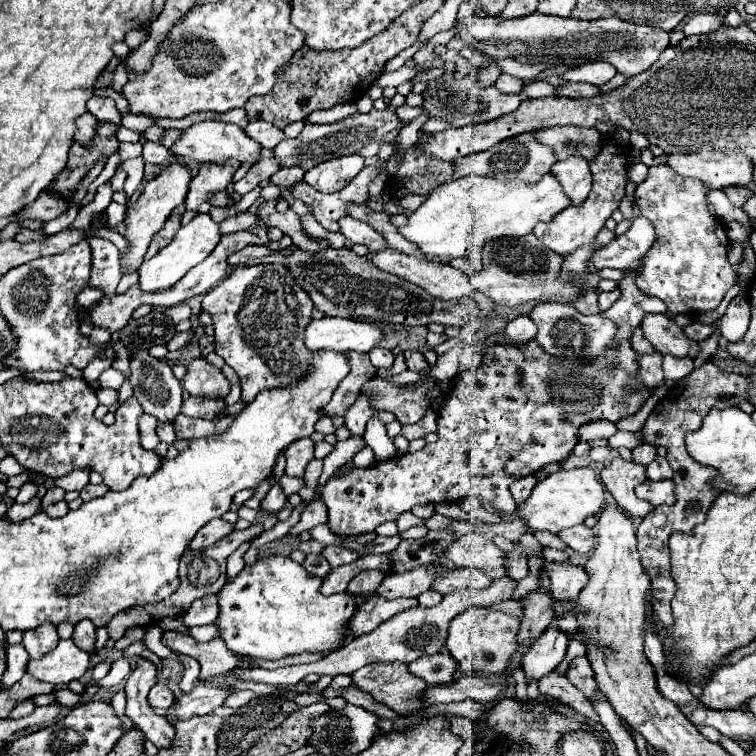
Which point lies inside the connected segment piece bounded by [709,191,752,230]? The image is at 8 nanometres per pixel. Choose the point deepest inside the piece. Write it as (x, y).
(719, 205)

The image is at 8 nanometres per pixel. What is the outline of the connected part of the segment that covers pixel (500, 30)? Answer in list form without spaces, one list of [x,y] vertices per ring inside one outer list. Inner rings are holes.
[[[531,13],[519,19],[497,19],[497,17],[483,17],[473,15],[462,21],[456,21],[453,28],[458,30],[456,37],[473,37],[473,47],[481,53],[491,55],[493,59],[515,57],[517,61],[525,63],[561,63],[567,67],[579,67],[591,61],[607,61],[617,67],[619,73],[629,77],[649,69],[657,59],[659,53],[669,45],[669,33],[659,27],[637,25],[623,21],[619,17],[605,17],[597,21],[577,21],[577,19],[563,19],[555,15]]]

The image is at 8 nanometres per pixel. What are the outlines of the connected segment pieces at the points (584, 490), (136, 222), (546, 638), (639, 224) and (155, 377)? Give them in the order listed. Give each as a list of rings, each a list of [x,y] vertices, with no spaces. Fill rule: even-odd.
[[[579,467],[579,469],[559,469],[557,473],[551,473],[543,481],[539,481],[529,495],[529,499],[517,507],[519,515],[527,519],[531,531],[551,531],[559,533],[561,529],[573,527],[583,523],[589,515],[597,515],[603,511],[607,503],[607,493],[603,483],[599,481],[599,475],[591,467]]]
[[[173,157],[171,165],[167,165],[155,179],[151,179],[143,193],[139,195],[137,203],[133,205],[133,209],[127,213],[127,233],[125,237],[131,241],[131,249],[127,253],[125,259],[121,259],[121,271],[137,271],[139,265],[143,263],[145,251],[149,247],[151,237],[163,227],[163,223],[167,221],[167,217],[171,215],[171,211],[179,205],[185,203],[185,197],[189,193],[189,183],[191,183],[193,175],[191,175],[191,167],[187,167],[185,163],[181,163],[177,157]]]
[[[549,625],[539,635],[539,639],[533,641],[533,645],[529,647],[531,651],[527,655],[523,655],[525,675],[533,677],[533,679],[547,675],[551,669],[555,669],[565,659],[567,645],[569,645],[567,633]]]
[[[637,217],[625,235],[619,235],[609,245],[601,247],[601,251],[591,259],[591,267],[613,267],[621,271],[631,269],[653,247],[655,239],[653,223],[645,217]]]
[[[139,349],[137,353],[131,355],[129,383],[131,383],[131,387],[135,391],[135,397],[141,403],[145,413],[157,417],[159,421],[173,421],[179,415],[183,389],[181,389],[181,381],[175,379],[175,375],[173,375],[171,367],[167,365],[167,361],[161,361],[157,357],[149,355],[147,349]]]

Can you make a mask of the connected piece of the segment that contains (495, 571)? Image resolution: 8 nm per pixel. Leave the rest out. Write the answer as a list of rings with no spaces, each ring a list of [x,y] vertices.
[[[467,533],[465,537],[457,539],[447,555],[445,555],[453,565],[457,567],[473,567],[485,571],[491,579],[507,575],[507,555],[501,551],[491,539],[479,535],[479,533]]]

